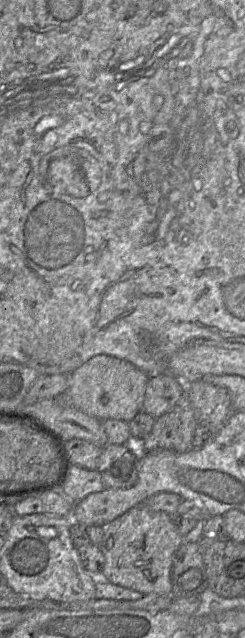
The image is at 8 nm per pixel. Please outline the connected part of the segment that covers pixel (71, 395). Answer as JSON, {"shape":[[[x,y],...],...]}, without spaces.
{"shape":[[[97,355],[69,374],[67,389],[60,399],[99,421],[117,419],[130,422],[142,411],[149,379],[150,377],[147,374],[125,360],[108,355]]]}

